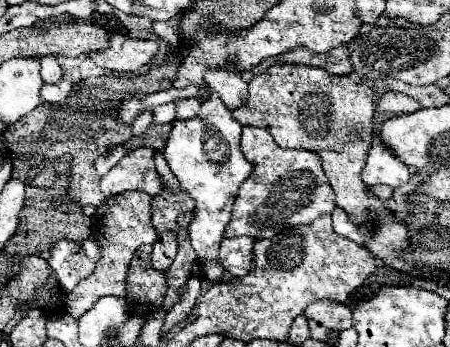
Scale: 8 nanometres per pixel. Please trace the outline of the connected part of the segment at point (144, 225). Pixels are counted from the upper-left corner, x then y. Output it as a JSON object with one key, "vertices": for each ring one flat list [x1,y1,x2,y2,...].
{"vertices":[[140,190,122,192,116,196,110,196,102,202,100,208,96,208,92,216,92,238,100,246,100,260,96,262,96,270,78,282,78,286,68,293,67,310,75,319,79,319,84,312,88,312,98,298,102,296,126,296,126,272,128,264,142,244,154,244,156,242,156,230,150,222,152,214,152,196]]}

